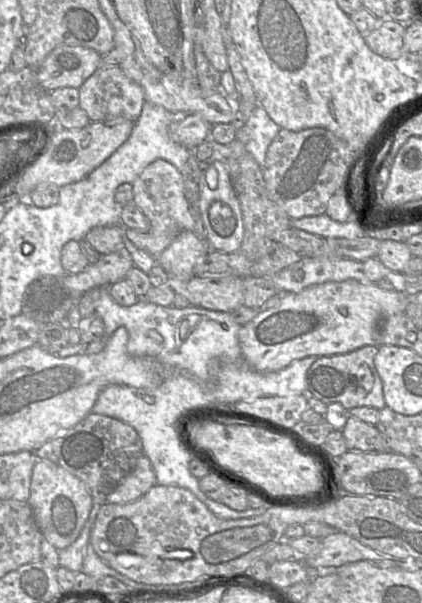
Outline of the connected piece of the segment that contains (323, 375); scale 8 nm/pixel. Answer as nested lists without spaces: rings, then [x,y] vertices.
[[[364,346],[347,354],[318,358],[307,372],[308,392],[326,404],[339,402],[347,410],[360,406],[384,408],[382,381],[374,365],[378,349],[377,346]]]

